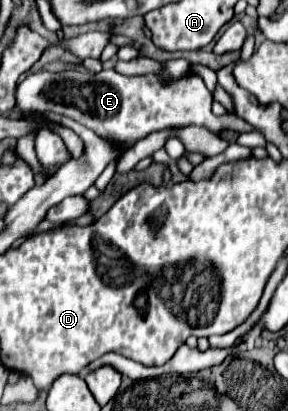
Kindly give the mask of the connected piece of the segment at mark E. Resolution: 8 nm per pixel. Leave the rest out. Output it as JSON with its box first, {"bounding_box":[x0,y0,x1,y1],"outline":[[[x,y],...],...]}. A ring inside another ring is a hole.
{"bounding_box":[17,69,253,153],"outline":[[[113,69],[99,73],[41,71],[27,75],[17,87],[17,107],[23,113],[43,113],[49,109],[65,117],[71,117],[81,125],[93,129],[97,135],[121,145],[121,153],[129,149],[137,139],[143,139],[145,135],[167,127],[203,125],[213,133],[219,133],[221,129],[253,131],[253,127],[239,117],[215,117],[211,113],[211,103],[213,97],[199,75],[193,75],[193,79],[181,79],[181,83],[161,83],[161,79],[157,79],[157,75],[151,73],[127,77]]]}

